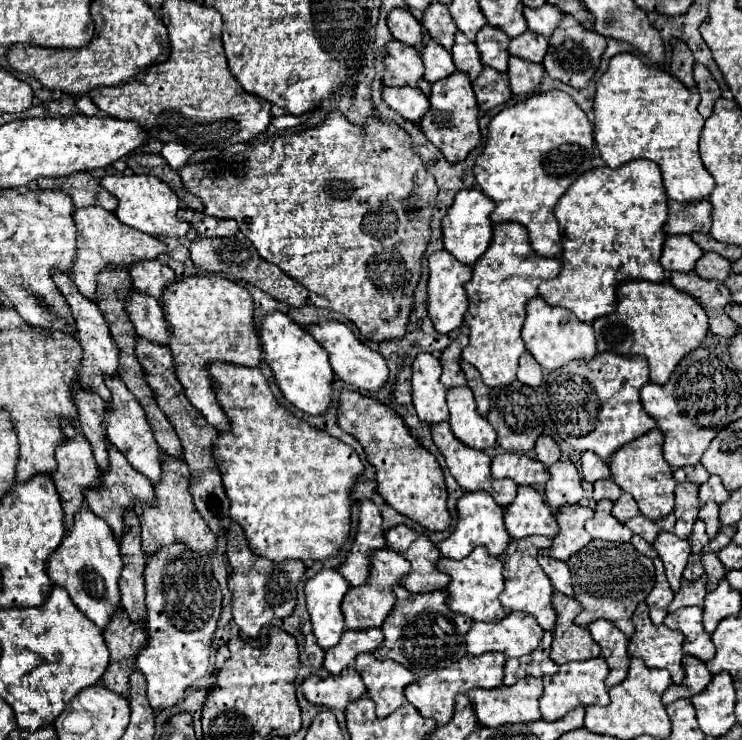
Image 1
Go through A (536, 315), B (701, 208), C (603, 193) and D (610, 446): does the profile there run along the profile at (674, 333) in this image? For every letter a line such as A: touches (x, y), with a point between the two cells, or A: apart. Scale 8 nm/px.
A: touches (594, 338)
B: apart
C: touches (618, 290)
D: touches (630, 356)

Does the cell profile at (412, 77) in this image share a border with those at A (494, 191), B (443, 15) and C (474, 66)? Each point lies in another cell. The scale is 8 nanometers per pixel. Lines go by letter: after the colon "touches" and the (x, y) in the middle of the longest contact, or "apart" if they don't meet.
A: apart
B: apart
C: apart

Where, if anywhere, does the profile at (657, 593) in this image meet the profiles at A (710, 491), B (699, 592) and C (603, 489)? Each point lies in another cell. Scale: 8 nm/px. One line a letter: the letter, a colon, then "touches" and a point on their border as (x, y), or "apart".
A: apart
B: touches (670, 602)
C: apart

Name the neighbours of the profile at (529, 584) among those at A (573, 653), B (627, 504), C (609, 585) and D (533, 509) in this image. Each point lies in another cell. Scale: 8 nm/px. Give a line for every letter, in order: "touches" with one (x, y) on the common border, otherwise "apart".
A: touches (555, 611)
B: apart
C: apart
D: touches (533, 535)

